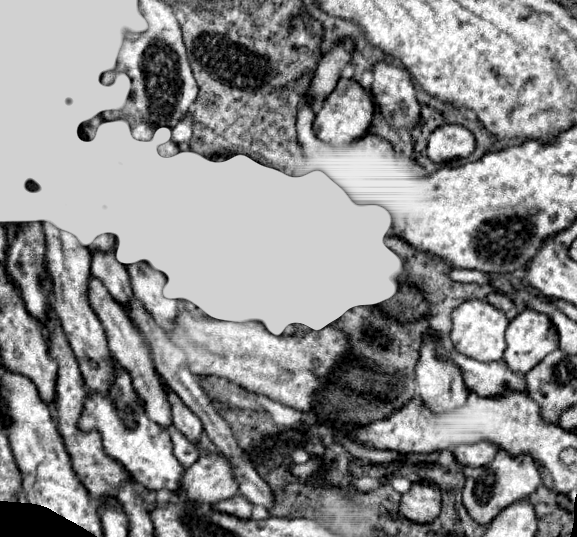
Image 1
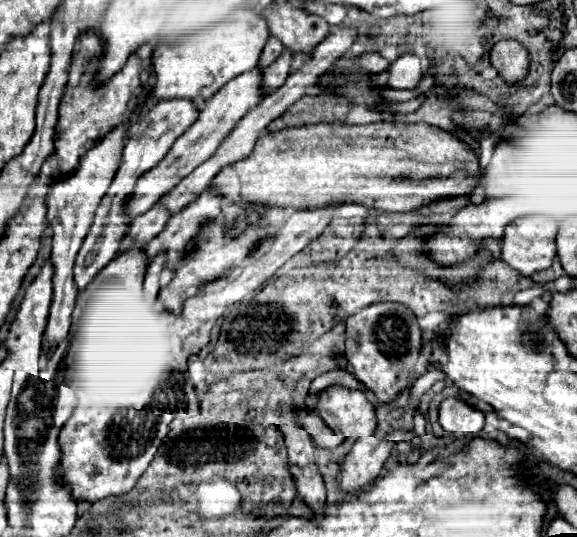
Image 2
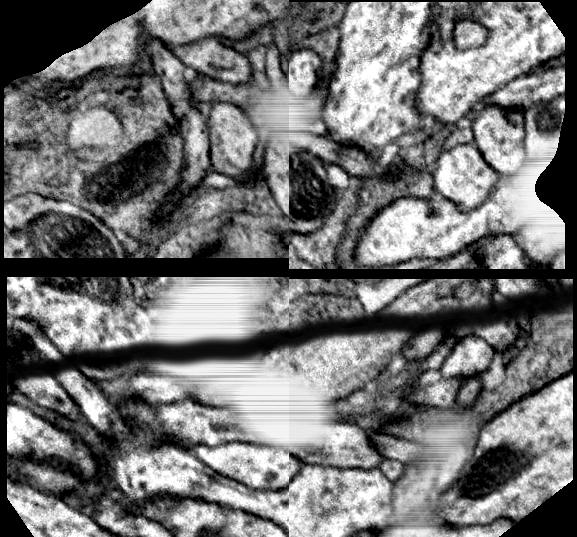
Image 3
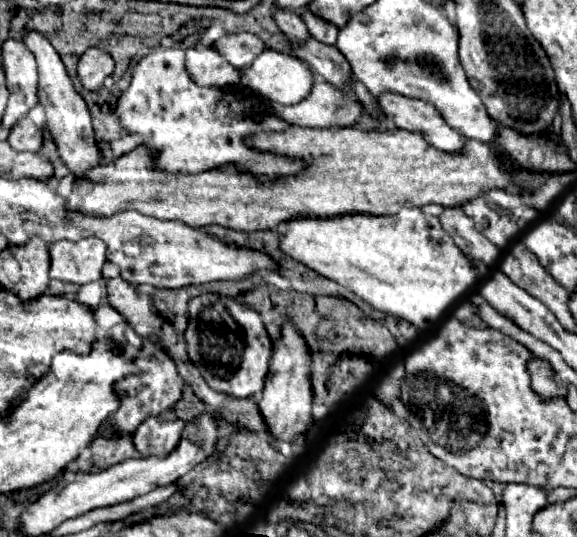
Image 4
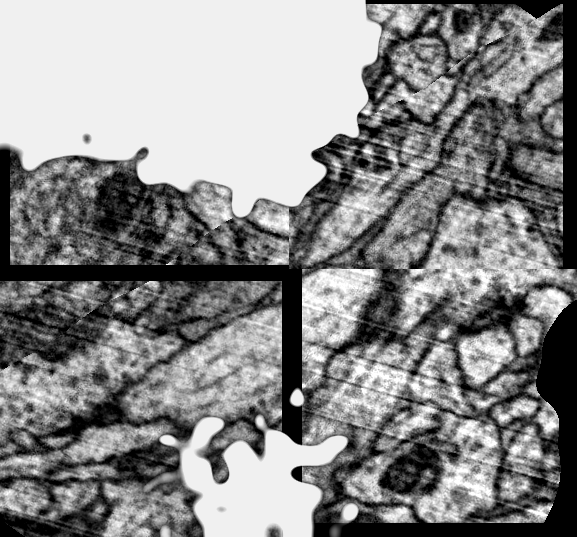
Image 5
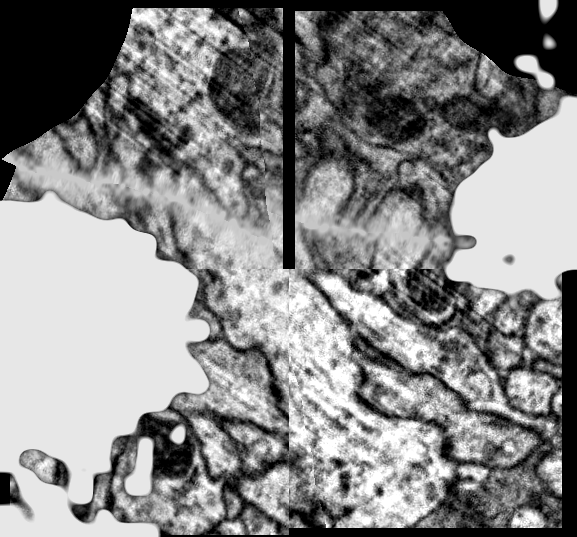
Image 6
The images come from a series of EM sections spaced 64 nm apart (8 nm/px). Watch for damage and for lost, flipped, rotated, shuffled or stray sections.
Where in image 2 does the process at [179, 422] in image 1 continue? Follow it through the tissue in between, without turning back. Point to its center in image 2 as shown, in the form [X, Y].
[274, 76]

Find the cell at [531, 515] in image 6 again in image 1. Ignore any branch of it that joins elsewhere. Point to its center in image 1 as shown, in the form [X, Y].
[473, 455]

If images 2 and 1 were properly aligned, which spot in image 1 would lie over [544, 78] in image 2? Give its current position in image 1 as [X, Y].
[456, 494]

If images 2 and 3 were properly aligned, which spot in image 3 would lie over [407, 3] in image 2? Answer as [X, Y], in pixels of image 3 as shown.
[519, 406]

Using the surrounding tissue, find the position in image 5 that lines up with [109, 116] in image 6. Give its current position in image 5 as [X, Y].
[59, 463]

